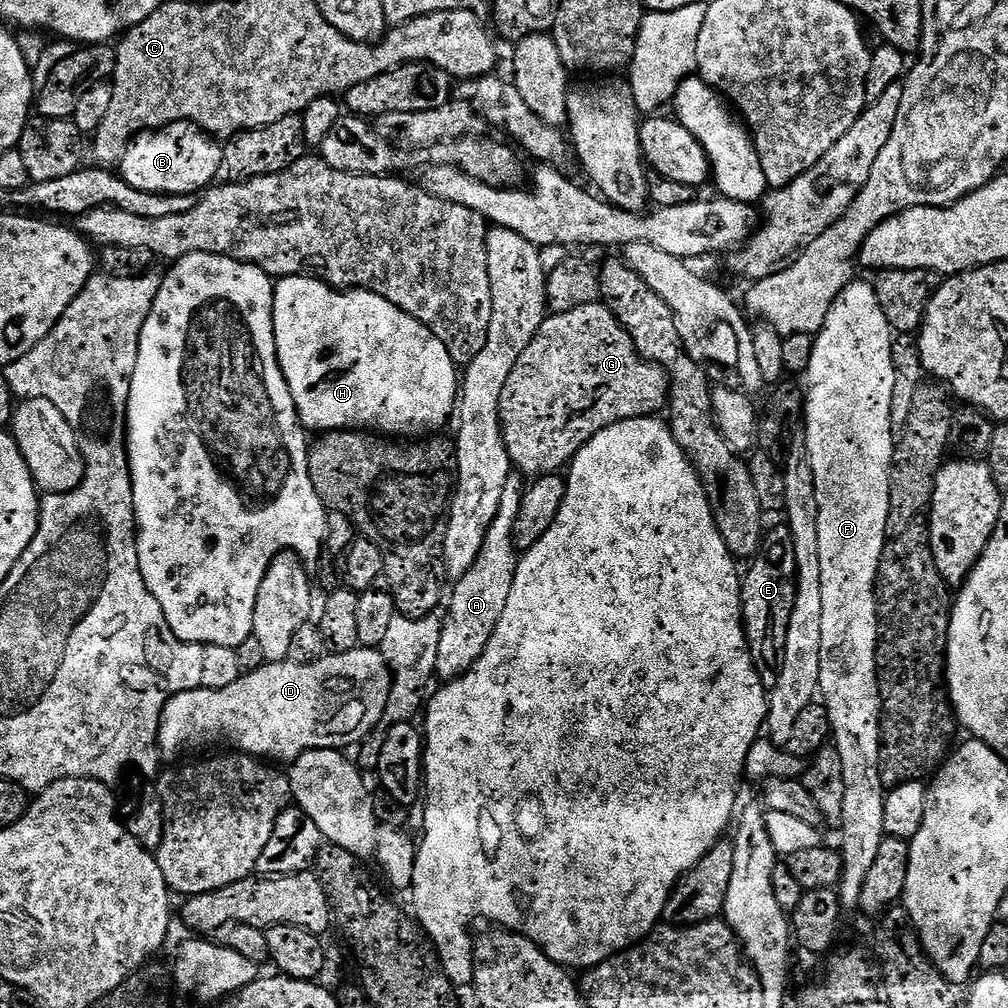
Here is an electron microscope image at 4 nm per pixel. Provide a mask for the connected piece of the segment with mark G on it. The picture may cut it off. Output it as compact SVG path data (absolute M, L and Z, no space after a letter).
M597 302L578 306L578 310L545 315L530 346L522 350L522 358L518 358L510 378L506 378L500 403L500 425L513 469L521 477L539 478L567 469L578 450L582 450L594 434L623 420L663 413L669 399L670 381L663 368L644 360L608 305Z

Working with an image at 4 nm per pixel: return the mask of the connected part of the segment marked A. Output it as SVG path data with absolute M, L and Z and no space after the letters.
M513 474L506 478L502 502L498 506L494 522L490 522L486 542L482 544L482 550L474 566L455 583L457 586L452 592L448 613L443 613L442 616L442 638L438 642L436 676L442 678L441 681L457 680L475 669L478 658L482 658L502 618L502 610L506 610L506 602L510 602L510 590L514 586L518 563L516 523L525 491L525 481L519 475Z

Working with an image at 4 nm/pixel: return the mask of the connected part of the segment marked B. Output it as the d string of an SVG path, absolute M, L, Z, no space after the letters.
M183 120L135 136L118 166L118 175L130 182L134 190L157 192L163 196L187 196L207 189L215 181L212 179L221 175L223 162L223 147L203 128Z

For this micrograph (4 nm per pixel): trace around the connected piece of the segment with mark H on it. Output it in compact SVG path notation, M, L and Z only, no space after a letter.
M285 276L275 281L274 287L276 290L274 294L274 338L278 362L290 386L290 394L294 398L298 418L309 433L371 430L373 433L383 434L388 438L428 438L439 433L436 431L451 416L453 419L458 408L458 365L450 358L446 346L442 346L442 342L438 342L436 335L422 322L418 322L413 316L406 314L398 306L394 306L394 302L386 302L386 298L378 294L363 290L337 290L314 276Z

